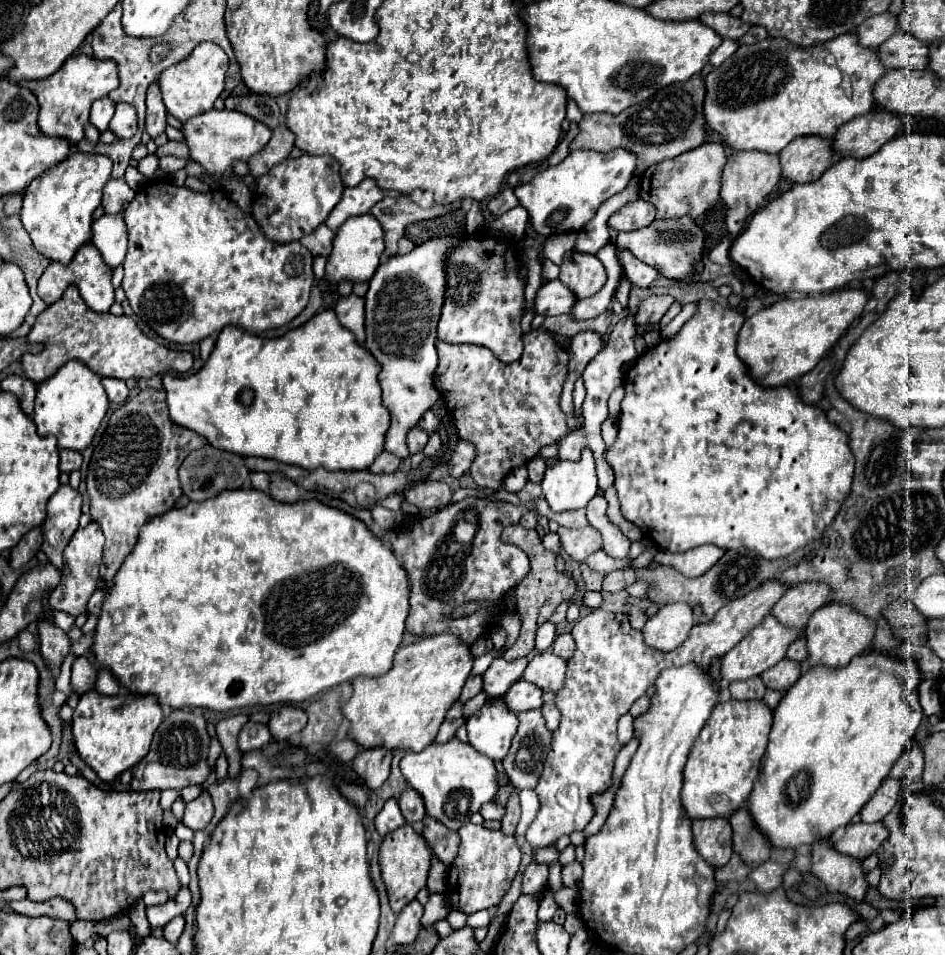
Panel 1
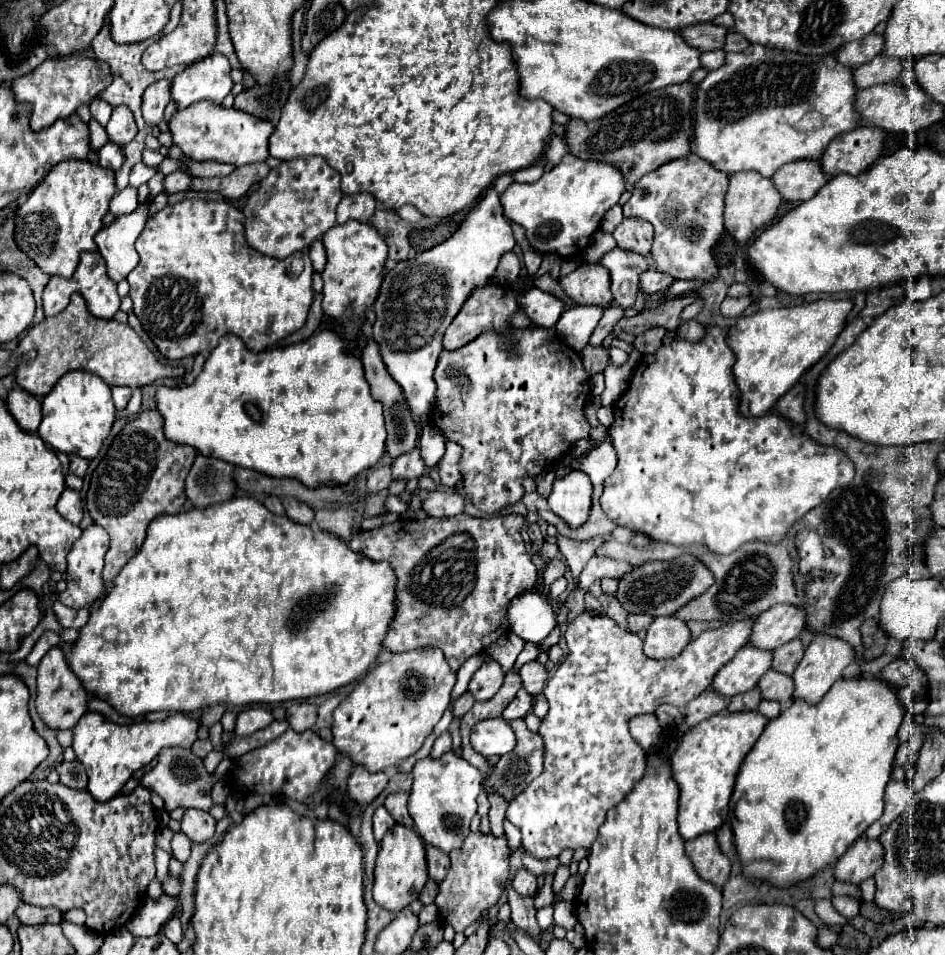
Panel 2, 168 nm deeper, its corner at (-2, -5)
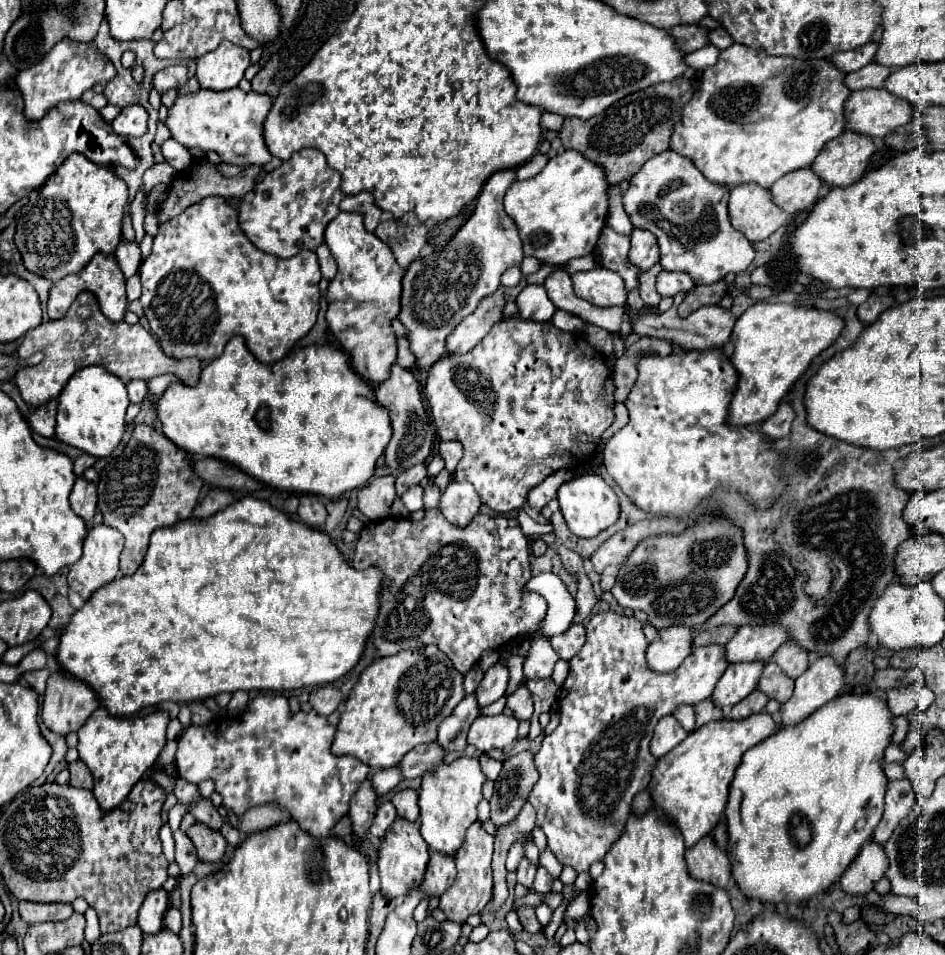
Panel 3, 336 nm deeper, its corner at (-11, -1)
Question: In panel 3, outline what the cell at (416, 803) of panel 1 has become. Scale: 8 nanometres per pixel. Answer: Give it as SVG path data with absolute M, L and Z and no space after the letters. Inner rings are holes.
M408 788L408 790L396 792L394 798L392 798L392 804L396 806L400 818L410 820L410 822L416 822L418 820L420 808L418 808L418 792L416 790L410 790Z

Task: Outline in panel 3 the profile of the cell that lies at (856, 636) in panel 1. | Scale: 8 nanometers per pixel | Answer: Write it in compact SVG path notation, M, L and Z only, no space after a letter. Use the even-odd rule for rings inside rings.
M820 656L808 666L808 670L796 678L794 694L782 704L782 724L798 724L814 710L838 696L844 686L844 668L836 666L832 656Z

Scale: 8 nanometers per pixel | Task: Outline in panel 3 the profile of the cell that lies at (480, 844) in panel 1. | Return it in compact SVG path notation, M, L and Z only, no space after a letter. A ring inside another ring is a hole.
M476 820L468 828L464 844L460 846L460 850L454 856L456 868L458 868L456 882L440 896L440 910L446 914L446 920L464 924L468 916L480 914L484 910L484 906L490 902L490 898L492 898L492 868L490 868L492 844L494 844L494 836L482 828L480 820Z

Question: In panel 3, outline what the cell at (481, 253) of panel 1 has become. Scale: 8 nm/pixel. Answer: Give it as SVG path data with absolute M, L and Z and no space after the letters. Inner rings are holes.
M502 286L488 298L482 298L478 308L470 316L466 316L454 328L454 332L446 338L448 352L462 354L462 352L472 350L488 334L492 324L496 324L496 322L500 322L500 318L504 318L504 304L506 304L506 300L504 300Z

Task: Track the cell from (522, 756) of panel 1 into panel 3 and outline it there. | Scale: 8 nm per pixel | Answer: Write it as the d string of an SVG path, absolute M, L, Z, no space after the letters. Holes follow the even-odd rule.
M530 750L504 760L502 772L494 780L494 796L490 800L490 818L496 826L504 826L516 818L520 808L528 800L536 778L538 770L534 764L534 754Z

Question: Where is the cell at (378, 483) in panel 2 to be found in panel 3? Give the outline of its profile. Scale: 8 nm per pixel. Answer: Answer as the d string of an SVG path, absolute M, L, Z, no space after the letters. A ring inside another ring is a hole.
M382 476L370 480L358 492L358 508L366 520L382 520L388 516L388 510L396 498L394 476Z

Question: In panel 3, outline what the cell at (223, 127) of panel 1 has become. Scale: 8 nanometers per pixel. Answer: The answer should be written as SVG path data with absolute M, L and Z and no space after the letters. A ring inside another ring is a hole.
M240 88L210 92L198 90L194 94L178 96L168 110L166 126L174 140L186 148L200 148L202 152L216 152L226 164L250 166L272 160L264 140L264 120L272 108L272 98L256 92L242 92Z

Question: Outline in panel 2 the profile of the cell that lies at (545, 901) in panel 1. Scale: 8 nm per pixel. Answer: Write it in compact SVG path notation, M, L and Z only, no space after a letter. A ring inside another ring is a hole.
M545 906L545 908L537 910L537 924L541 930L553 928L553 906Z

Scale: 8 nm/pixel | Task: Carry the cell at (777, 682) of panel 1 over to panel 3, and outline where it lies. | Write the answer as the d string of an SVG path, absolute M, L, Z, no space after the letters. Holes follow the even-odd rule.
M766 662L764 672L758 680L758 688L768 696L774 698L778 702L786 702L792 696L794 690L794 680L788 678L780 666L776 666L774 662Z

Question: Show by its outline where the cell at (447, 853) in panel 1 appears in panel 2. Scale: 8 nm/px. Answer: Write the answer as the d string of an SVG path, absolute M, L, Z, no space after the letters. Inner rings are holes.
M427 846L427 872L433 882L443 882L449 870L449 856L441 850L435 850L435 846Z

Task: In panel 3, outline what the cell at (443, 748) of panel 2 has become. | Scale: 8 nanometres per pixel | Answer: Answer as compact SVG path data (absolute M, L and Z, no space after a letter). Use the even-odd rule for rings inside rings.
M438 742L416 746L416 750L412 750L412 754L408 754L408 758L404 758L404 762L400 762L402 776L418 778L424 772L432 770L436 764L440 764L444 760L444 756L446 756L446 750L442 746L438 746Z

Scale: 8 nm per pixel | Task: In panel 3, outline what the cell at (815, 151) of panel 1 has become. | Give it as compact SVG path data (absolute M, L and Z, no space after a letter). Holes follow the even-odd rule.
M812 168L784 174L776 186L770 186L774 202L788 214L810 210L820 196L824 182L812 172Z

